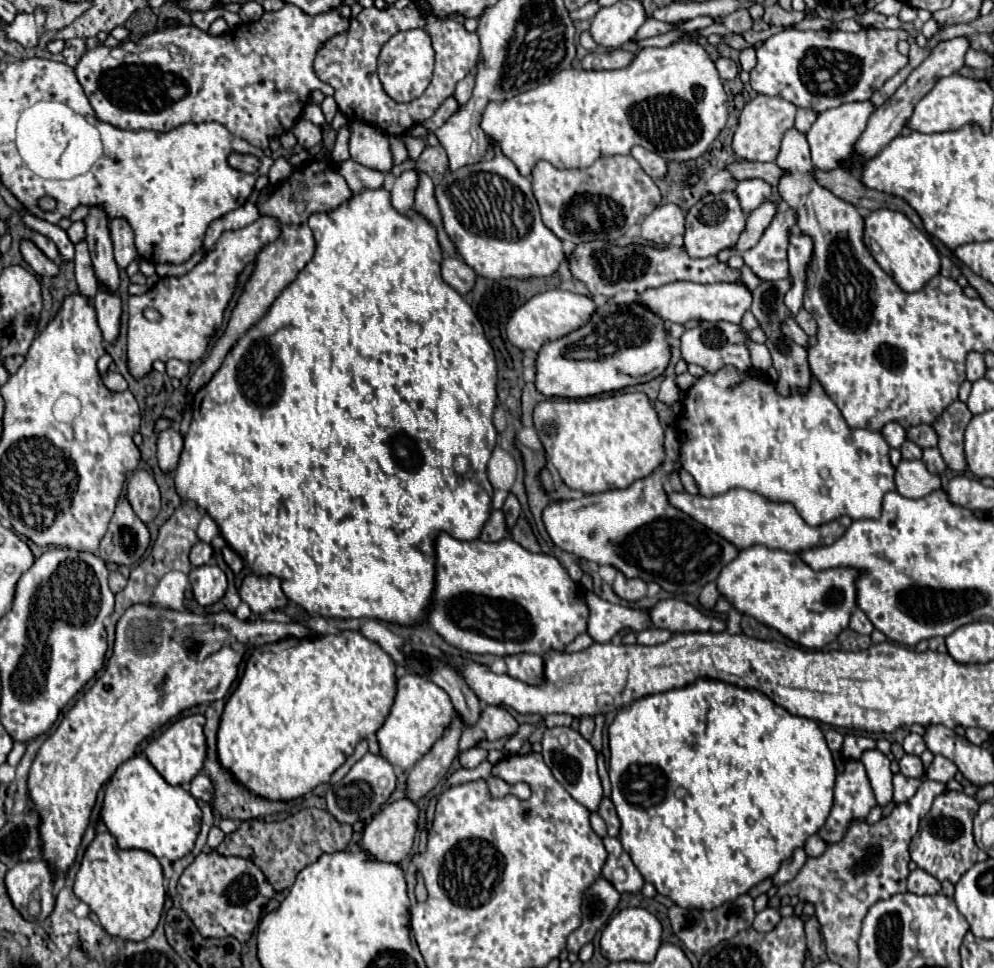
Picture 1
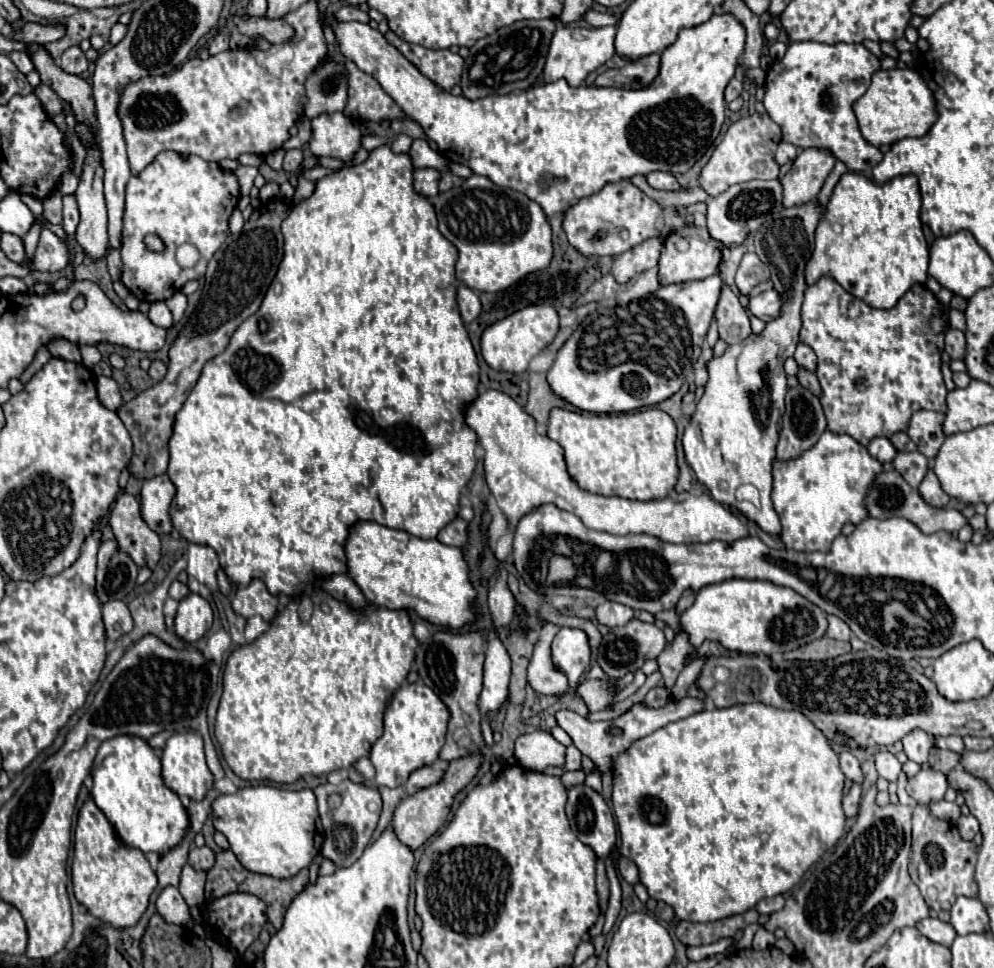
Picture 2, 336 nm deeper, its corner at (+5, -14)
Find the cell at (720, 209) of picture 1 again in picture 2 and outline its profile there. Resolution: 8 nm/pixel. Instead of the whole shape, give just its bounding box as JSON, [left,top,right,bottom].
[658,224,724,286]

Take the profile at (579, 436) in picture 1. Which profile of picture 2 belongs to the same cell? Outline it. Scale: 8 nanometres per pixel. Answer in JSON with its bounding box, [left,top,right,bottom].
[548,407,676,500]

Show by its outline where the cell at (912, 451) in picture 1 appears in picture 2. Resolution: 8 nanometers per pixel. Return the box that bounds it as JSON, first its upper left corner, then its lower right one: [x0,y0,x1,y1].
[892,450,928,488]

